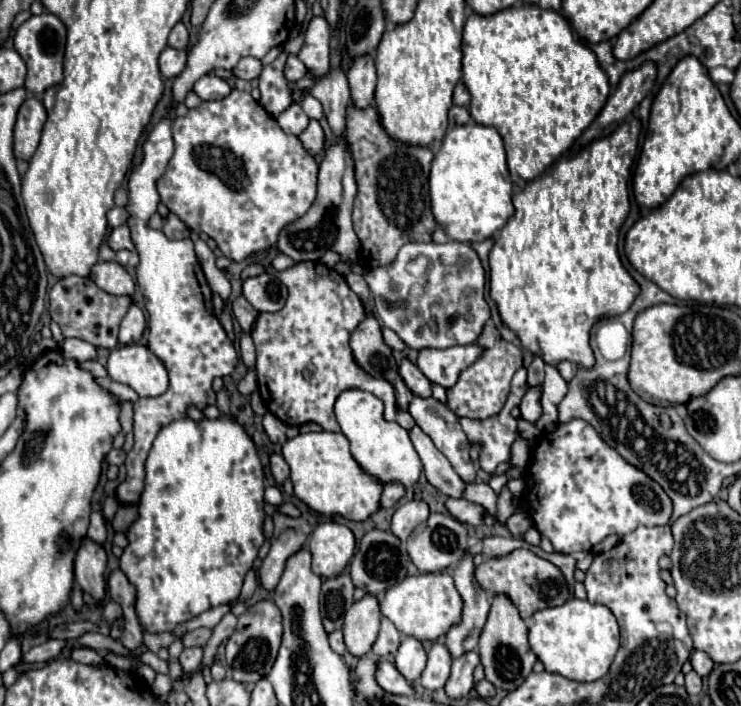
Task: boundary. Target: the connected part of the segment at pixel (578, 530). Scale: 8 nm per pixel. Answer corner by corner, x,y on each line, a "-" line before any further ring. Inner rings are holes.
583,419
559,423
555,431
539,437
525,477
525,501
533,527
553,543
557,553
589,551
607,535
623,537
639,525
669,525
673,513
673,503
663,487
631,463
625,463
597,435
597,429

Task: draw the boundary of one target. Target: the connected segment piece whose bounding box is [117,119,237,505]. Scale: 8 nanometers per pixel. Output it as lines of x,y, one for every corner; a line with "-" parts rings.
163,119
147,137
143,145
143,161
129,177
129,205
127,213
131,215
127,225
131,227
133,243
139,253
137,265
137,283
145,297
145,307
149,313
149,349
163,359
169,371
169,389
157,397
141,397
133,403
135,407
135,445
127,453
127,479
117,487
117,499
121,503
135,505
145,479
145,461
151,451
151,443
157,433
171,421
185,419
187,407
205,409
215,405
215,393
211,383
215,377
231,375
237,365
237,351
225,335
223,325
211,311
211,289
205,281
201,265
193,251
193,241
171,241
163,231
147,227
149,217
157,211
159,191
157,179
165,173
165,167
173,155
173,137
171,123

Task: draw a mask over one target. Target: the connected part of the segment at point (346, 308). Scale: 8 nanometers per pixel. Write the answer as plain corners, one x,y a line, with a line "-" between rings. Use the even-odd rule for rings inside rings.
319,261
297,263
291,269
279,271
277,277
287,285
289,299
281,311
259,313
251,337
257,347
257,377
259,393
267,409
285,425
317,423
325,431
339,431
333,403
349,389
369,391
385,405
385,419
399,423
411,431
415,421
409,413
397,413
395,391
389,381
373,379
361,371
349,347
349,337
365,319
361,299
349,289
343,275
325,267

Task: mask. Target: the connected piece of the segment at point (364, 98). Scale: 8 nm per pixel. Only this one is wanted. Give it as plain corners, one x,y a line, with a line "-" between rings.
373,55
355,59
353,67
347,73
347,79
349,79
349,87
351,87
353,107
371,107
373,97
375,97
375,87
377,87

